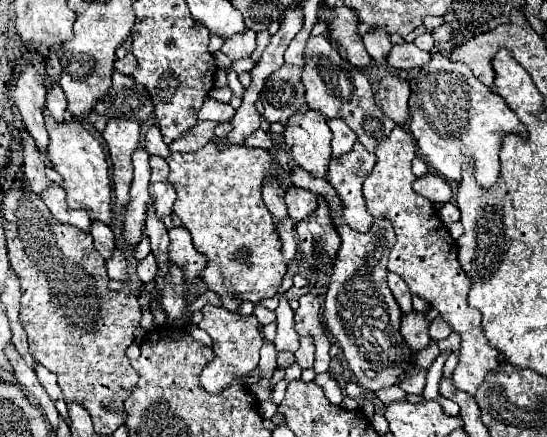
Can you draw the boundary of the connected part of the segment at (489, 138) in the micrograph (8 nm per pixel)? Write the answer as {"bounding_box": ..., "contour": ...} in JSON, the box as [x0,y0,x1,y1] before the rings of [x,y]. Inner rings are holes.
{"bounding_box":[408,53,526,189],"contour":[[[440,53],[430,59],[430,63],[422,69],[422,75],[410,79],[410,87],[408,129],[414,135],[422,157],[440,177],[458,183],[462,159],[470,155],[476,161],[476,181],[488,189],[500,175],[498,151],[502,135],[526,135],[522,123],[510,111],[506,101],[478,81],[466,65],[450,61]]]}

